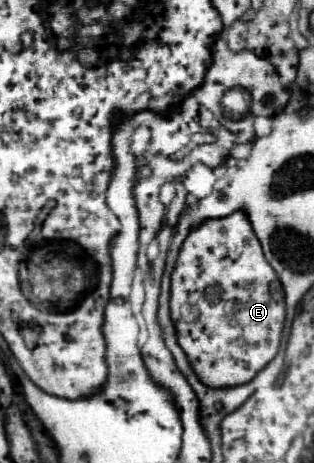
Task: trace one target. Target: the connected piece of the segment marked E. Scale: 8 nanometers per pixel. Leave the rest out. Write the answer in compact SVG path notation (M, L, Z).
M242 211L222 219L208 219L198 229L192 229L192 233L186 237L172 273L170 311L176 323L178 343L186 351L194 373L208 387L234 387L248 383L274 359L286 319L284 292L278 275L264 259L260 241L256 239L252 225Z

